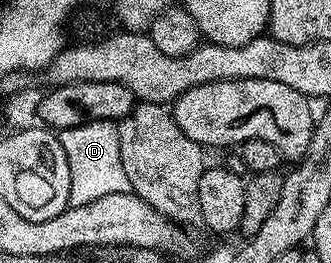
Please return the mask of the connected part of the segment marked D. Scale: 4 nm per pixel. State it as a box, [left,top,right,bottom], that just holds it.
[60,122,130,205]

